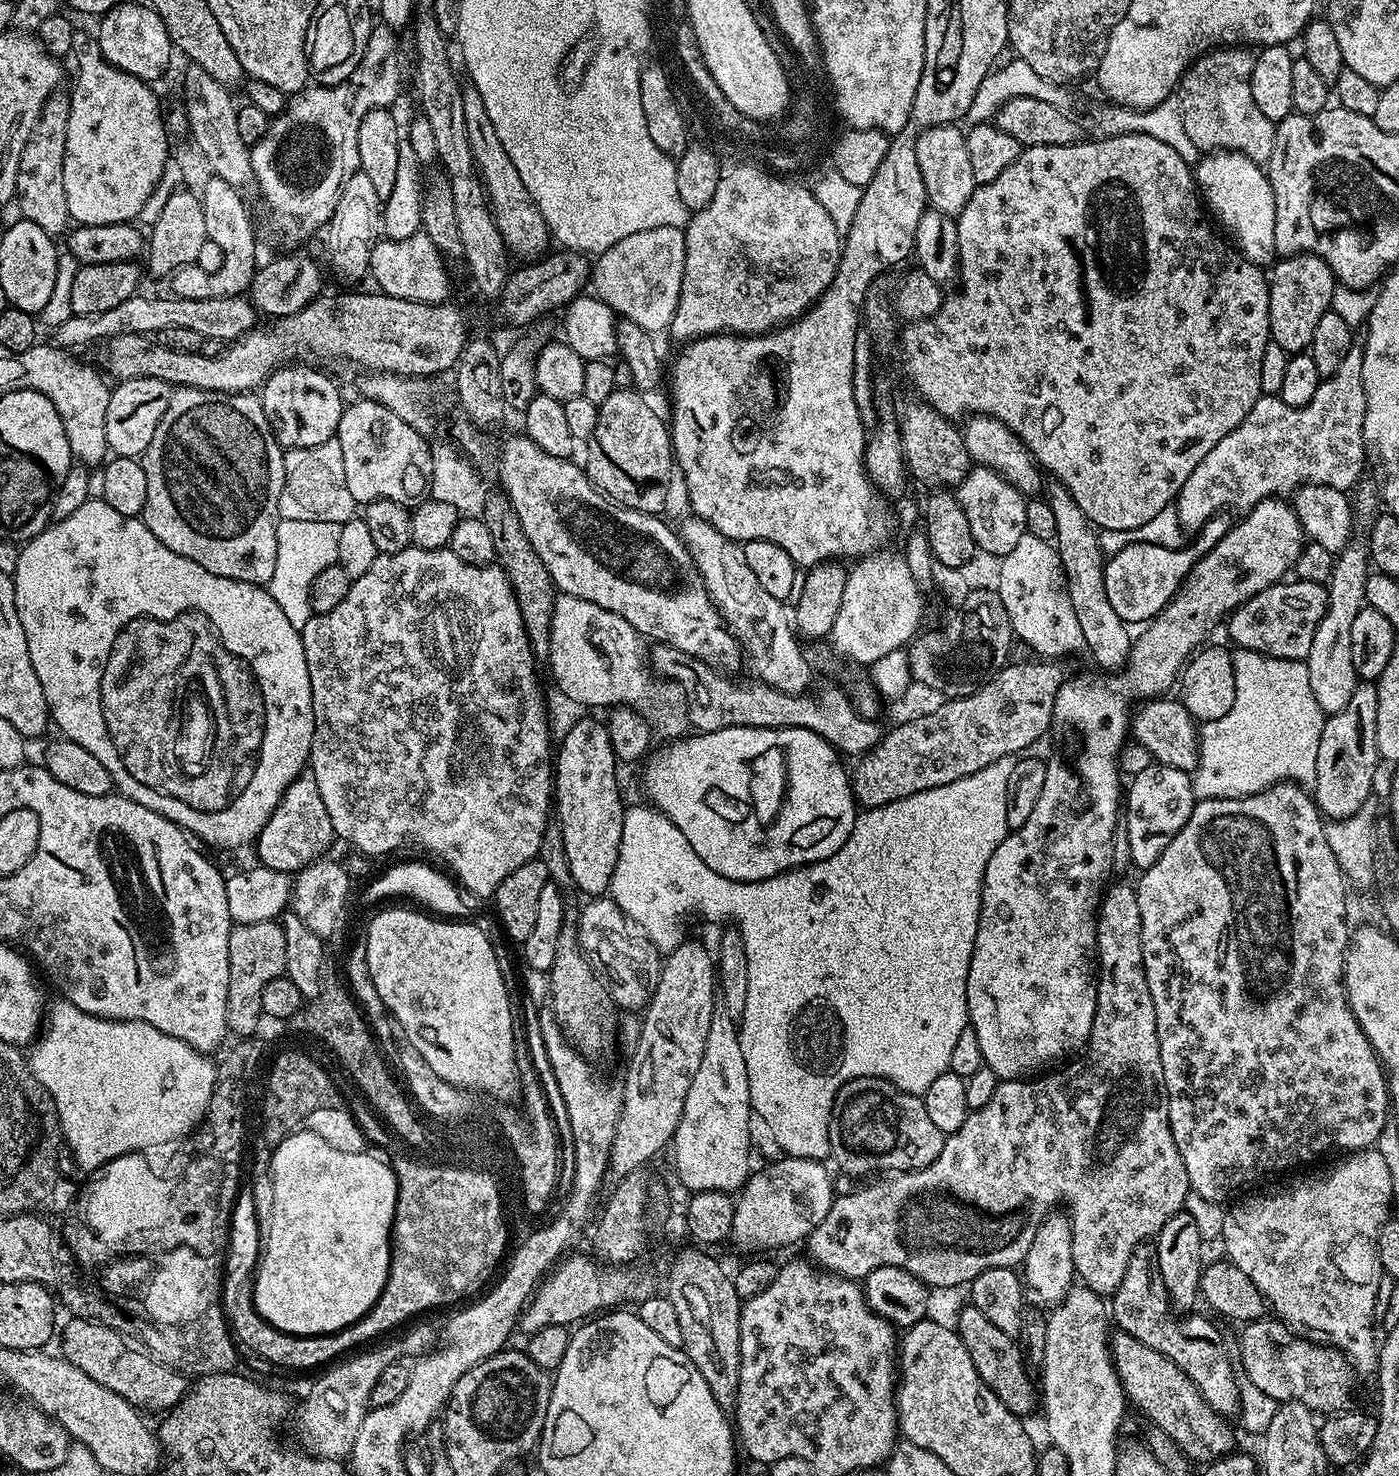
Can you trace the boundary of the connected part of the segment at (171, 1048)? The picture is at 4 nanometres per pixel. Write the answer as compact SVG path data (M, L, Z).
M60 998L57 1001L53 1008L51 1005L47 1009L42 1035L31 1045L30 1067L34 1078L42 1085L45 1092L50 1094L50 1098L58 1110L60 1128L64 1132L67 1151L72 1151L78 1167L85 1168L88 1174L95 1173L100 1160L108 1160L108 1156L116 1156L116 1152L128 1152L128 1148L141 1148L147 1143L174 1140L178 1134L187 1134L193 1131L203 1121L204 1115L207 1114L207 1108L210 1106L210 1098L216 1081L217 1065L214 1060L212 1064L213 1057L211 1055L198 1052L186 1042L182 1042L170 1034L162 1034L162 1030L141 1020L107 1020L101 1016L91 1016L78 1010L78 1006L74 1006L69 1000Z

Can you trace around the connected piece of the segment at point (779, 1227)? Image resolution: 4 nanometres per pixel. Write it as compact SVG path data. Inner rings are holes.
M784 1156L780 1161L766 1168L753 1171L735 1197L734 1226L732 1227L731 1243L740 1248L753 1248L756 1254L763 1253L763 1248L784 1248L787 1244L807 1241L808 1236L830 1214L830 1206L835 1199L836 1190L832 1178L823 1161L798 1159Z

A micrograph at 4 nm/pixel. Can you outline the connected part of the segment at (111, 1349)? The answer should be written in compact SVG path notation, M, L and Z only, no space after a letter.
M79 1318L69 1319L66 1326L66 1336L62 1344L61 1353L64 1358L74 1366L78 1366L84 1374L89 1374L94 1382L112 1390L126 1401L130 1402L137 1408L148 1406L158 1408L162 1411L170 1410L179 1404L182 1397L190 1387L189 1379L183 1373L176 1372L172 1368L166 1367L159 1360L153 1359L147 1351L137 1348L134 1350L127 1344L127 1339L110 1327L98 1324L91 1320L81 1320Z

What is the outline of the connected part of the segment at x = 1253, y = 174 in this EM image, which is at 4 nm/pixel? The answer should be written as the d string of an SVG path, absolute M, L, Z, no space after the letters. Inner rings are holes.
M1209 151L1195 165L1194 179L1207 211L1211 215L1213 212L1215 223L1232 235L1231 243L1240 255L1261 266L1271 265L1277 255L1274 246L1274 190L1267 171L1239 151Z

